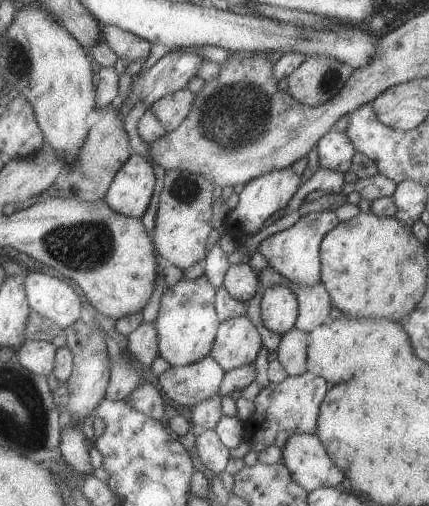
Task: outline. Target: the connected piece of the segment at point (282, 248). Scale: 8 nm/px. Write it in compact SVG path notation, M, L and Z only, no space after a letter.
M319 211L301 216L291 227L274 233L262 240L256 248L257 253L263 255L267 266L275 272L285 276L289 282L301 286L311 286L320 281L320 254L321 239L339 220L335 211Z

